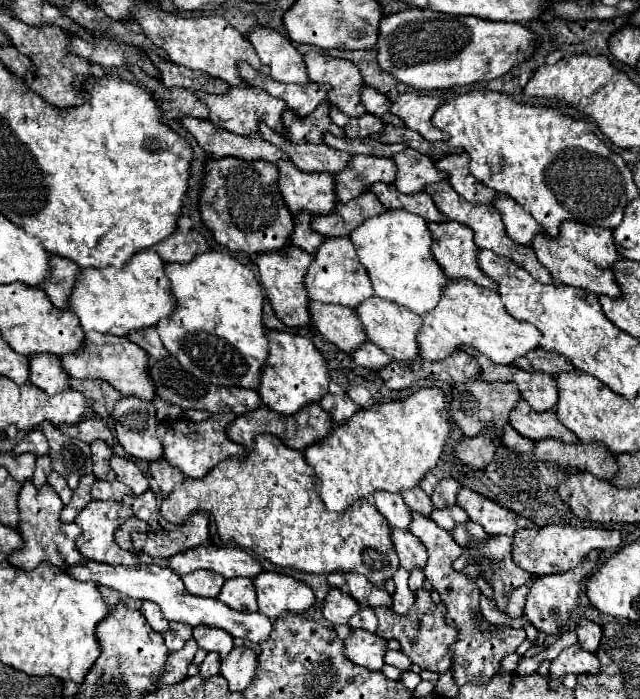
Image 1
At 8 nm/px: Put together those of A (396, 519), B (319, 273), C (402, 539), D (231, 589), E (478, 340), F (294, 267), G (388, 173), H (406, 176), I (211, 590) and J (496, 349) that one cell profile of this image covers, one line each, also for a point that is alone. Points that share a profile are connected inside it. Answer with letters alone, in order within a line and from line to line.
A
B
C
D
E J
F
G
H
I

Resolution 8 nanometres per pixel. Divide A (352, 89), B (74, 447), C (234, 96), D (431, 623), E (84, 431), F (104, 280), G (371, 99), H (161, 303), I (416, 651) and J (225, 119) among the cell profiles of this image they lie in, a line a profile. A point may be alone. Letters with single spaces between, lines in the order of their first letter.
A
B
C J
D I
E
F H
G

